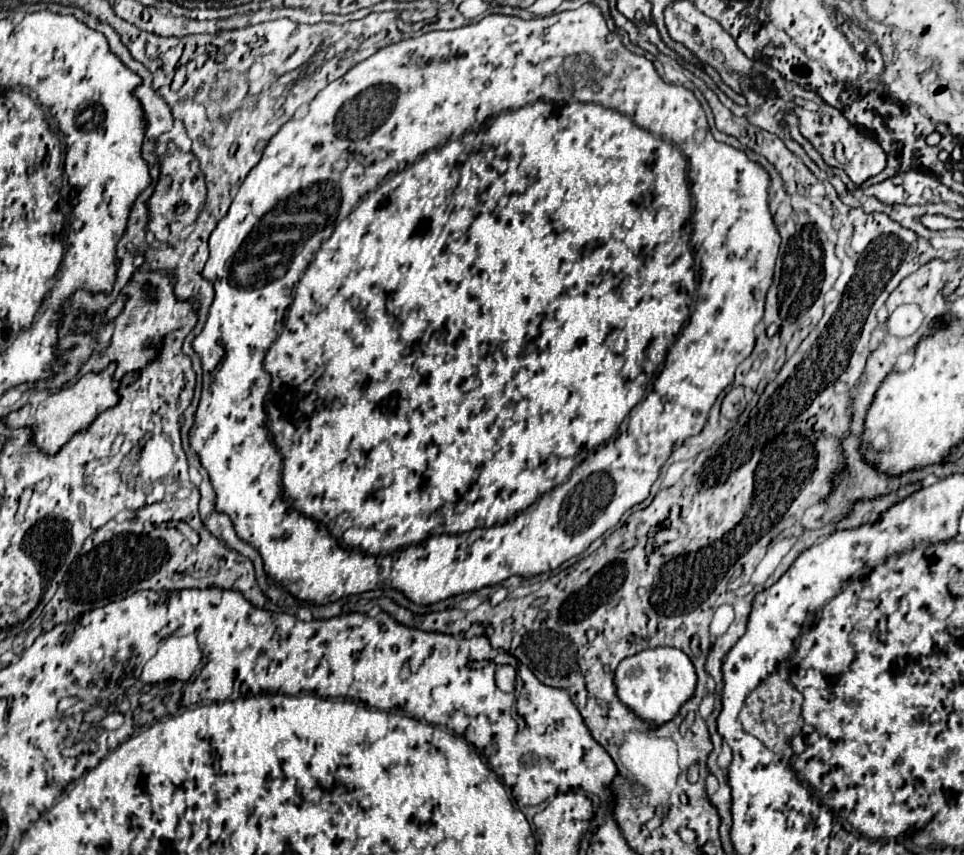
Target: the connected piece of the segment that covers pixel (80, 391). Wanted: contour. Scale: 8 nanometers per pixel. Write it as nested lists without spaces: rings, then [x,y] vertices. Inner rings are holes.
[[[110,363],[100,373],[92,373],[92,371],[86,373],[78,383],[50,395],[38,407],[32,407],[30,403],[26,403],[18,411],[12,411],[10,415],[6,415],[4,423],[10,429],[30,427],[34,431],[34,435],[32,435],[34,443],[38,443],[38,447],[42,447],[42,451],[50,451],[50,455],[54,455],[54,451],[58,451],[58,447],[62,447],[62,443],[68,443],[78,431],[86,431],[86,427],[90,427],[90,423],[102,411],[106,411],[106,409],[114,407],[114,403],[118,403],[118,387],[122,387],[122,383],[118,383],[114,379],[114,363]]]

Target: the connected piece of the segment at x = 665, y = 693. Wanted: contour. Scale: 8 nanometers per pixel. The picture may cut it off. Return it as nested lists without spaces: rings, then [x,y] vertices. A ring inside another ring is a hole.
[[[656,647],[656,649],[646,649],[638,655],[626,657],[616,671],[616,689],[618,697],[624,705],[628,705],[640,719],[654,719],[660,715],[660,719],[666,723],[678,713],[680,705],[688,701],[694,695],[694,685],[696,685],[696,673],[694,667],[688,659],[686,653],[680,649],[672,647]]]

